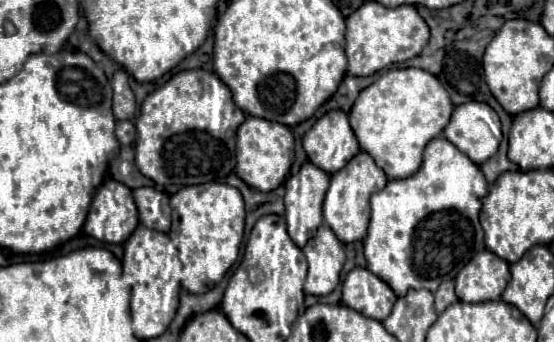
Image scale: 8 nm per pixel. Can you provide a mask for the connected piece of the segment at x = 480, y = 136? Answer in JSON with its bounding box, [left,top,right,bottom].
[443,101,501,165]

